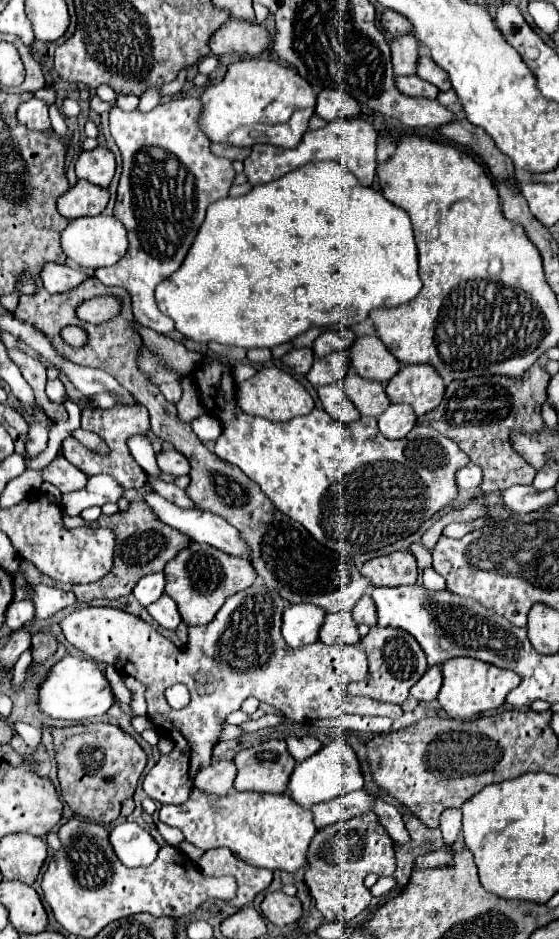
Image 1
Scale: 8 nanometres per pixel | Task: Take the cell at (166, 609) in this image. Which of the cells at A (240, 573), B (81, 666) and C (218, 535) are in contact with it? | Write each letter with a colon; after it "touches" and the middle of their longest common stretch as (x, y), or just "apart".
A: touches (174, 603)
B: apart
C: apart

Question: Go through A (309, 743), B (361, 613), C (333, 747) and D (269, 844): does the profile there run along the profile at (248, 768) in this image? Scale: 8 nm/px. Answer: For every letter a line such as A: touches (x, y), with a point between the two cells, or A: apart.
A: touches (288, 751)
B: apart
C: touches (289, 777)
D: touches (258, 791)

